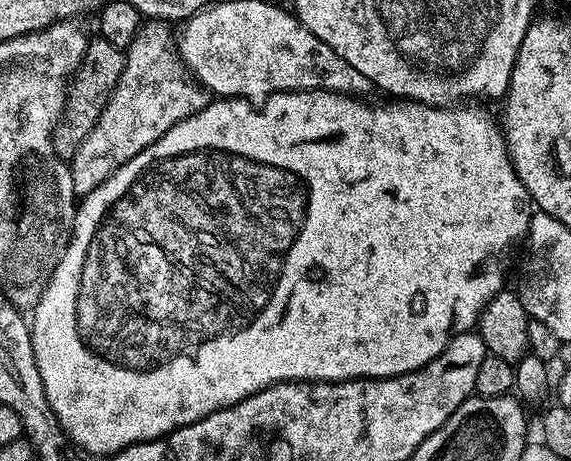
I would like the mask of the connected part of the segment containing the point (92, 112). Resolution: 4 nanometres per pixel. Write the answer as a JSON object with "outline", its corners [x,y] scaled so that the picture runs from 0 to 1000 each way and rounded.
{"outline":[[[166,82],[154,93],[152,119],[145,124],[135,171],[123,184],[117,202],[114,269],[124,278],[105,273],[96,280],[96,323],[110,347],[119,351],[126,347],[135,334],[142,308],[149,308],[152,286],[163,282],[163,273],[170,273],[170,265],[177,256],[177,239],[184,239],[219,141],[222,141],[222,126],[217,106],[198,100],[198,91]]]}

